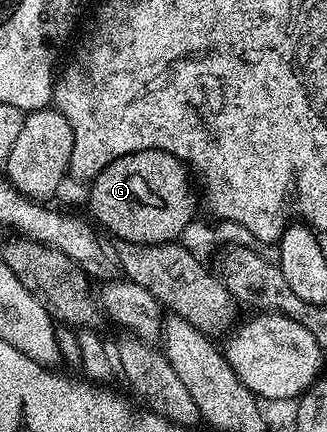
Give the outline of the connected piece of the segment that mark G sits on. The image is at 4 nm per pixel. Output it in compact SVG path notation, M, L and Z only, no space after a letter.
M156 149L133 151L113 159L113 163L102 166L96 173L99 174L95 182L92 180L89 185L86 208L91 208L94 224L104 225L113 236L120 237L120 242L165 245L174 242L177 234L192 224L191 216L195 213L195 201L191 198L193 181L186 164L173 154Z

